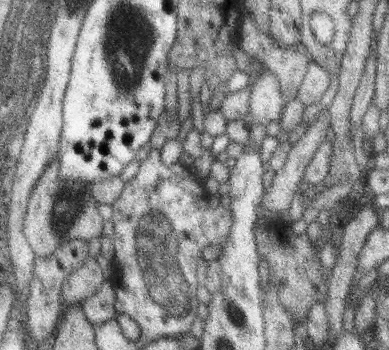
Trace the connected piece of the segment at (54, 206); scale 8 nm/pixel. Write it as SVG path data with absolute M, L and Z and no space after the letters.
M57 158L49 162L42 170L42 175L36 179L22 215L22 234L38 259L48 257L68 239L86 241L99 237L102 231L103 219L98 215L97 203L89 194L86 184L58 179Z

